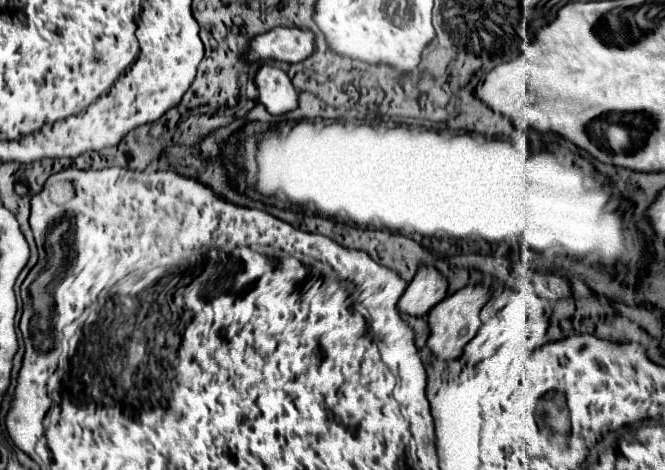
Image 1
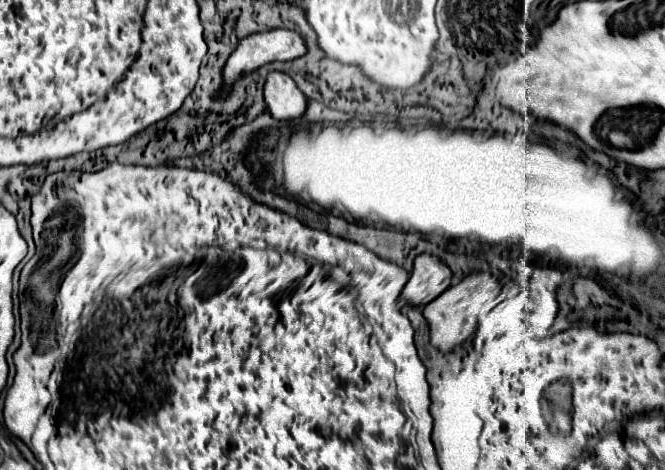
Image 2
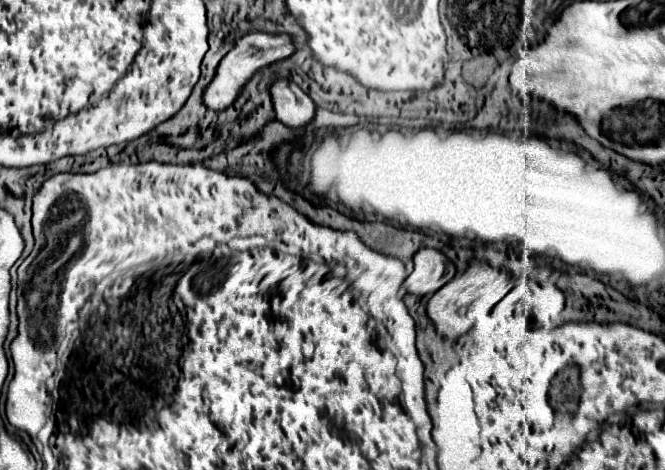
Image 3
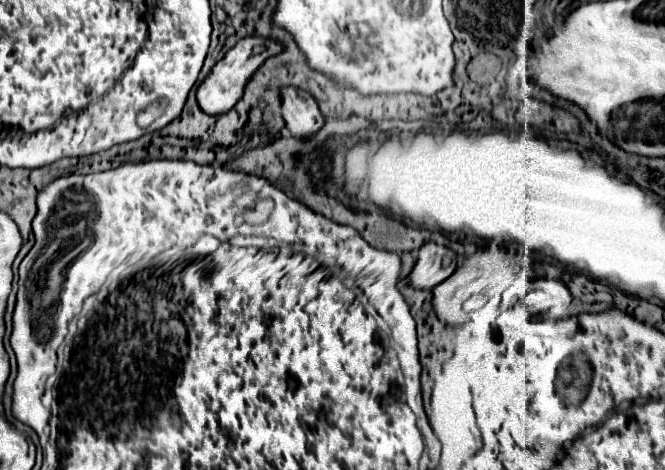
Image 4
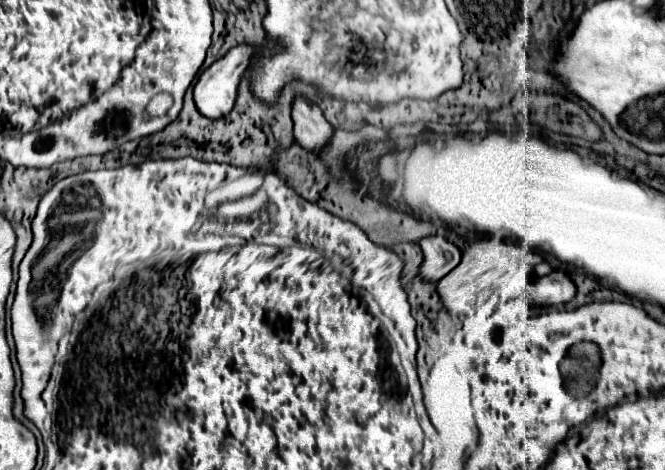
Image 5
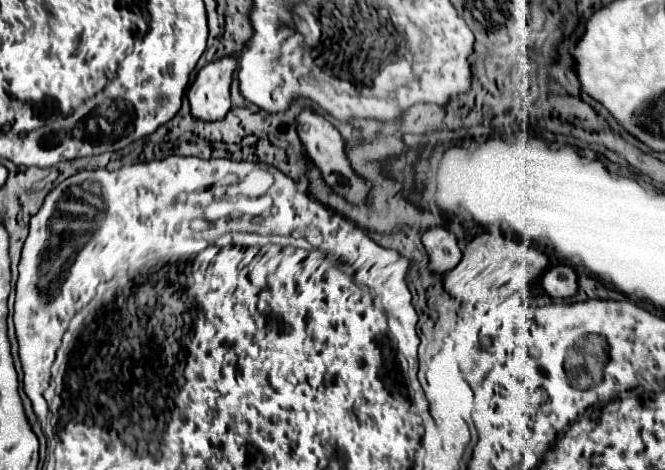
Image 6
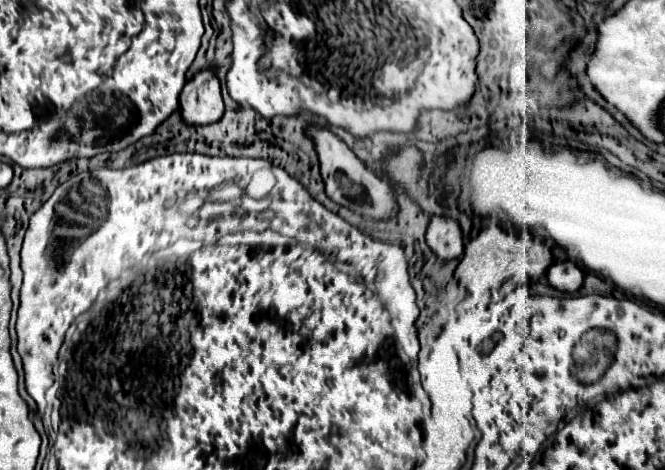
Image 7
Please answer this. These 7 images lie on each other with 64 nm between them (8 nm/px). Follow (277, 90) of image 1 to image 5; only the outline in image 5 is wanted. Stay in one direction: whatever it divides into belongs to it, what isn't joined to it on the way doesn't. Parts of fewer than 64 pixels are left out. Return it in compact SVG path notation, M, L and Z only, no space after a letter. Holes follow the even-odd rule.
M296 96L292 102L292 122L294 140L310 152L324 148L326 140L332 136L332 124L324 118L318 104L304 96Z

